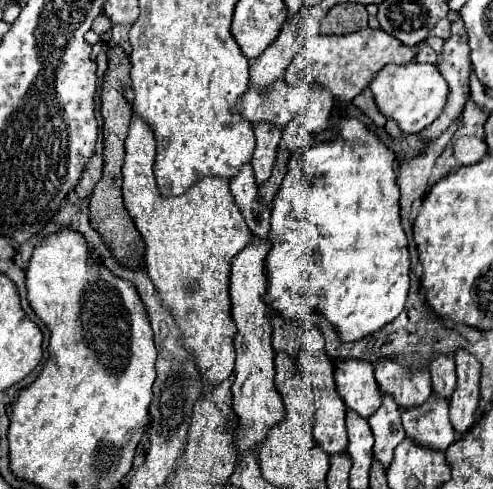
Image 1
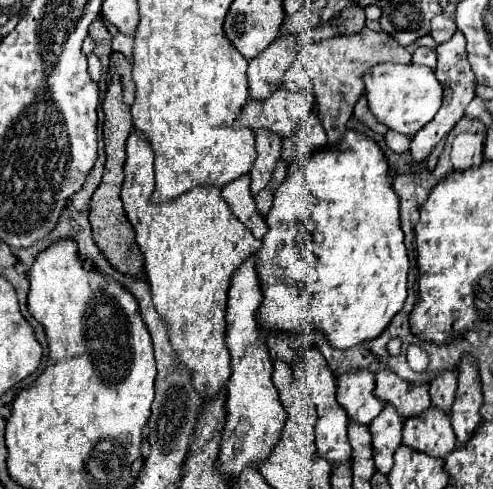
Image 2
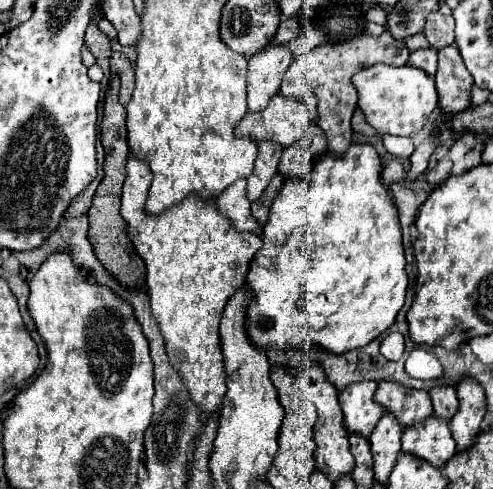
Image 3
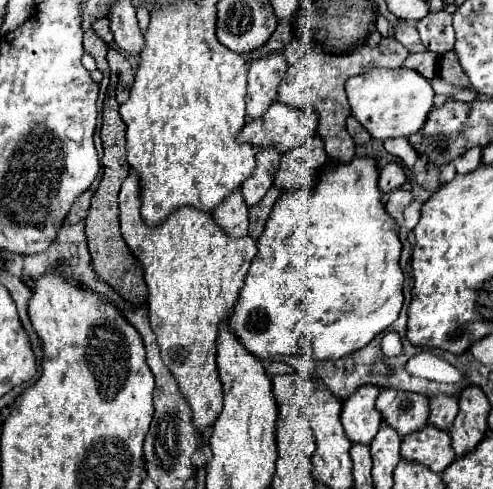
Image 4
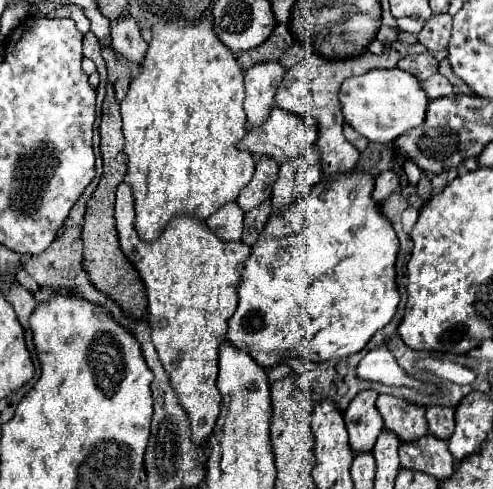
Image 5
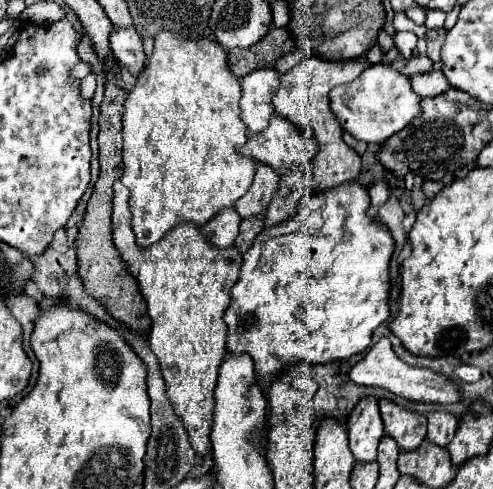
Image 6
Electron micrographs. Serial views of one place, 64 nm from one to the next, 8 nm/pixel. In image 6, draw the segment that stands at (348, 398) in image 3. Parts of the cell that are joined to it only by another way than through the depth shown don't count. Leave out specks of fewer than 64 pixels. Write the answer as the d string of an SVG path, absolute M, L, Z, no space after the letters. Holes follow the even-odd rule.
M376 398L360 400L360 404L354 408L354 412L348 418L348 434L354 458L362 464L374 462L380 438L384 436L384 426L380 420Z

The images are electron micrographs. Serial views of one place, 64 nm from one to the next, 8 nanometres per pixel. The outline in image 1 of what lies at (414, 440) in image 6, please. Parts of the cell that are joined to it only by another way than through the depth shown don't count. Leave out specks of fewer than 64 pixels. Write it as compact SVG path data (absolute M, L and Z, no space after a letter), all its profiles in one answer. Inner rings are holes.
M380 360L374 366L374 374L380 392L392 396L402 410L424 404L432 394L428 370L410 372L394 360Z

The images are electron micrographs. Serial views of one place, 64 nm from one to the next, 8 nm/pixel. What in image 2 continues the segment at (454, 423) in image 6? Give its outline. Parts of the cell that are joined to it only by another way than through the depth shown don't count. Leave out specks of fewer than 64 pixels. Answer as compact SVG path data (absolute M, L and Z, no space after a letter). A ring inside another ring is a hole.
M446 372L430 384L432 404L440 408L442 412L450 412L454 404L454 394L456 394L456 374L454 372Z

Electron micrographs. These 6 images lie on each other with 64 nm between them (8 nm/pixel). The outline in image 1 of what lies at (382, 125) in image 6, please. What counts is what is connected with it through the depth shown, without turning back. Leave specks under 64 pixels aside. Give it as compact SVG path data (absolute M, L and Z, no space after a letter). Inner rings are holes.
M418 62L404 64L404 66L396 66L396 64L384 66L372 78L370 90L374 94L378 112L384 118L396 120L398 128L404 134L418 134L424 126L432 124L440 116L448 96L448 84L444 82L438 68L432 64L418 64Z

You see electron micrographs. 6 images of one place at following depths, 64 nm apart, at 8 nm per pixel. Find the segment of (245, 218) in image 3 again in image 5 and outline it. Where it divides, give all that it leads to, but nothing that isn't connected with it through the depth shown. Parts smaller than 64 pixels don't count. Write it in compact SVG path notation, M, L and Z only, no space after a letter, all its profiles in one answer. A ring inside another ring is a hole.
M228 202L224 204L224 208L220 208L218 212L214 212L208 220L206 226L216 232L216 236L220 236L220 240L224 242L236 242L242 236L244 230L244 212L238 208L236 202Z

